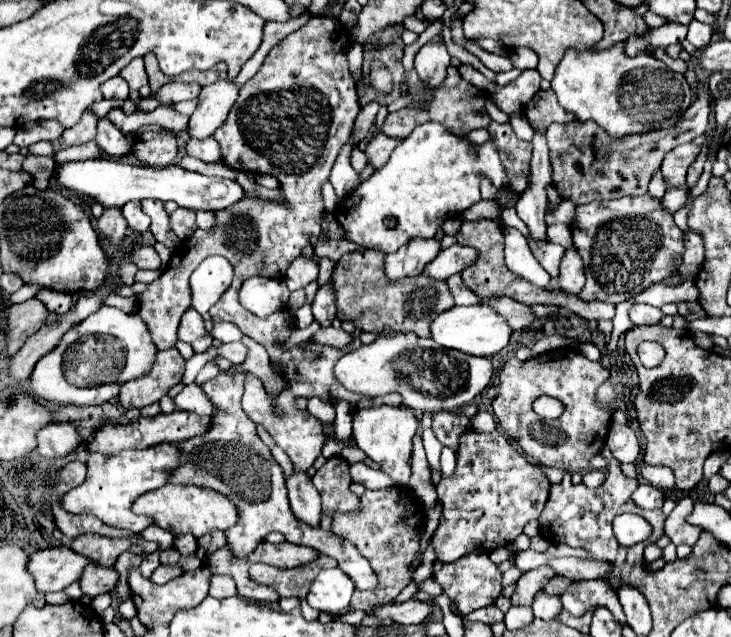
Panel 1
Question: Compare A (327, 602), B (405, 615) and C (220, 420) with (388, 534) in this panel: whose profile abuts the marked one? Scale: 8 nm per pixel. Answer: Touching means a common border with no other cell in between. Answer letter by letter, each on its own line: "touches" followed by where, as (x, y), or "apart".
A: touches (350, 599)
B: touches (381, 606)
C: touches (360, 555)

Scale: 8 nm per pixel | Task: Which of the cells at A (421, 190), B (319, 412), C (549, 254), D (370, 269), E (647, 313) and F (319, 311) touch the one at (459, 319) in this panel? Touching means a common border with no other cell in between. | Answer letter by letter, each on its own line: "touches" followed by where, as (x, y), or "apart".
A: apart
B: apart
C: apart
D: touches (436, 317)
E: apart
F: apart

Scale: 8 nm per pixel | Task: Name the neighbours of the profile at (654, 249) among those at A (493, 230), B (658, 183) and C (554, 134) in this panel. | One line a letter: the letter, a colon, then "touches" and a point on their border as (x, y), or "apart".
A: touches (595, 300)
B: touches (653, 196)
C: touches (612, 199)

